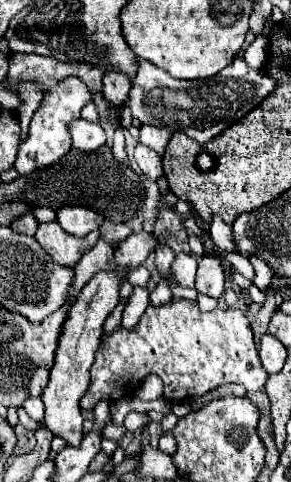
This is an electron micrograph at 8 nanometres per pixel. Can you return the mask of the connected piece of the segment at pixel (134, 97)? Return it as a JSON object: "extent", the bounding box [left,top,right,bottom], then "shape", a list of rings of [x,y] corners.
{"extent":[127,56,275,146],"shape":[[[235,56],[227,68],[205,80],[173,78],[149,60],[137,60],[137,66],[139,68],[127,100],[133,118],[141,124],[165,128],[171,134],[181,130],[201,146],[213,140],[217,134],[225,132],[233,122],[241,120],[241,116],[261,104],[261,100],[273,90],[275,84],[275,80],[265,76],[265,72],[249,68],[241,56]]]}

